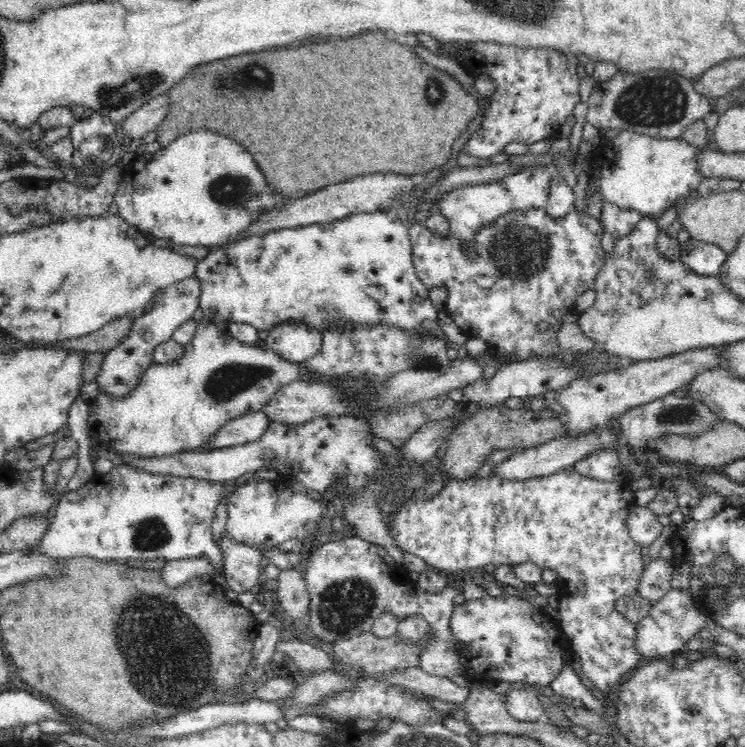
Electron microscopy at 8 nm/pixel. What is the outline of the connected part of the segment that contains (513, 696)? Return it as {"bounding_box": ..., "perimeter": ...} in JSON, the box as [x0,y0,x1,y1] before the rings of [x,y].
{"bounding_box":[505,689,544,722],"perimeter":[[[512,689],[506,694],[505,707],[512,718],[522,722],[536,722],[544,719],[544,707],[538,691]]]}

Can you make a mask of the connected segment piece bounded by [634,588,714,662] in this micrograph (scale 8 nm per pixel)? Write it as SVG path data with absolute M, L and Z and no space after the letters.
M670 589L658 604L648 607L648 614L636 624L636 651L642 655L643 662L664 658L672 652L682 650L692 636L698 634L702 628L710 628L714 621L711 617L700 612L693 603L693 596L688 591Z

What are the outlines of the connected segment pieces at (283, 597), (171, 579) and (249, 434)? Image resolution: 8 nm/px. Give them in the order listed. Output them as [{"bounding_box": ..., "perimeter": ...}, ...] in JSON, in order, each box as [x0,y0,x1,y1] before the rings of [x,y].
[{"bounding_box":[276,570,310,623],"perimeter":[[[282,570],[277,578],[276,592],[280,605],[296,623],[308,619],[310,593],[298,570]]]},{"bounding_box":[159,558,218,588],"perimeter":[[[185,558],[166,561],[159,573],[170,588],[176,588],[192,578],[206,579],[208,576],[214,576],[218,570],[213,568],[207,558]]]},{"bounding_box":[207,411,270,451],"perimeter":[[[262,411],[236,418],[212,436],[207,451],[245,444],[245,442],[256,442],[266,430],[269,430],[270,424],[267,413]]]}]

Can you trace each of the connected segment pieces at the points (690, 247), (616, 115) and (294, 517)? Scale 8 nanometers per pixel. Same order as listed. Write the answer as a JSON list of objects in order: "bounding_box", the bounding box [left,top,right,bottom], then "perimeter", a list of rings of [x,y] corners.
[{"bounding_box":[679,237,729,276],"perimeter":[[[692,237],[684,243],[679,243],[679,247],[679,259],[700,276],[716,275],[729,255],[715,244]]]},{"bounding_box":[585,69,714,139],"perimeter":[[[652,69],[636,74],[619,70],[609,80],[596,82],[587,104],[588,111],[585,122],[591,124],[594,129],[614,128],[666,139],[682,136],[687,126],[703,119],[706,114],[714,111],[710,106],[711,99],[696,92],[691,79],[664,69]]]},{"bounding_box":[227,479,324,549],"perimeter":[[[250,479],[242,487],[234,489],[227,501],[228,535],[240,544],[259,549],[260,546],[278,546],[287,540],[310,541],[318,534],[324,516],[322,501],[316,501],[287,487],[278,490],[276,479]]]}]

